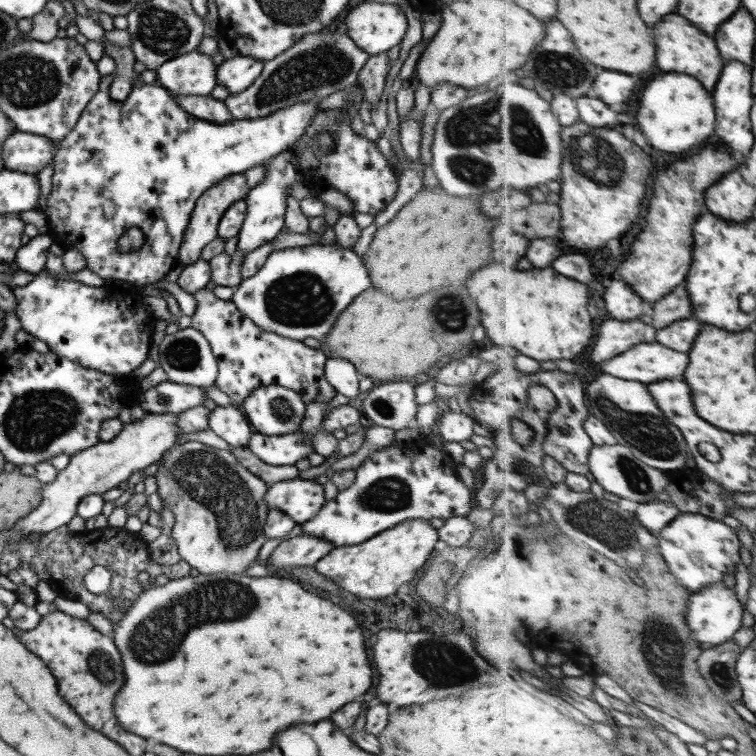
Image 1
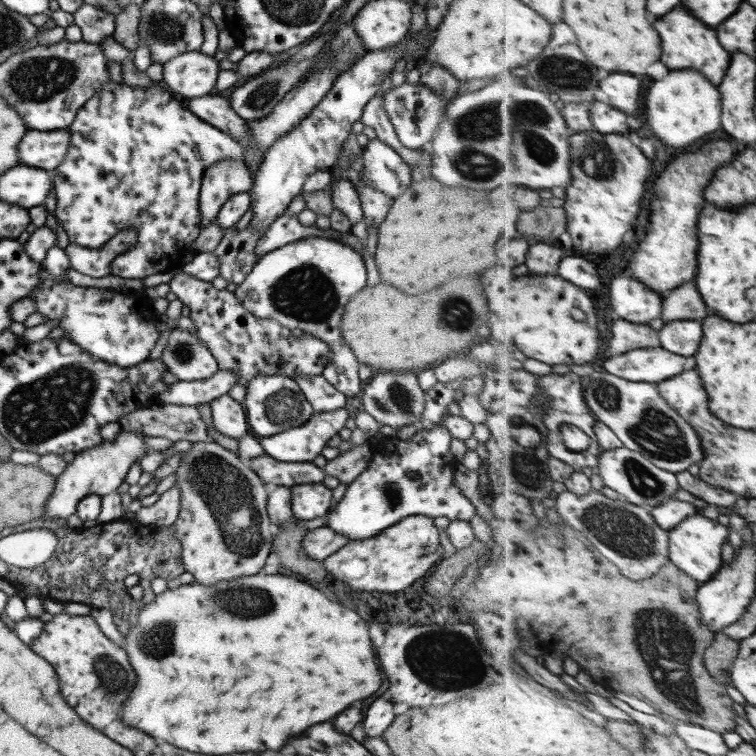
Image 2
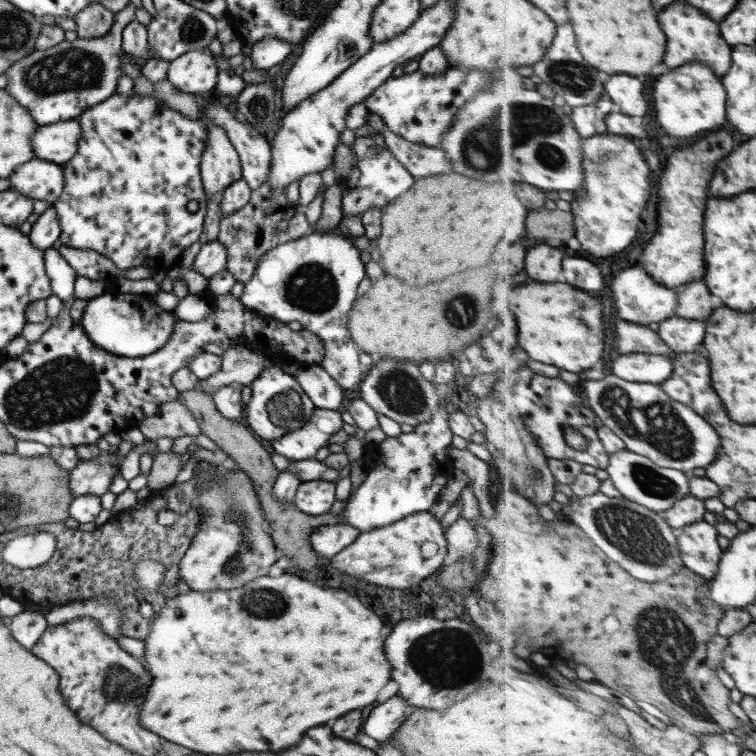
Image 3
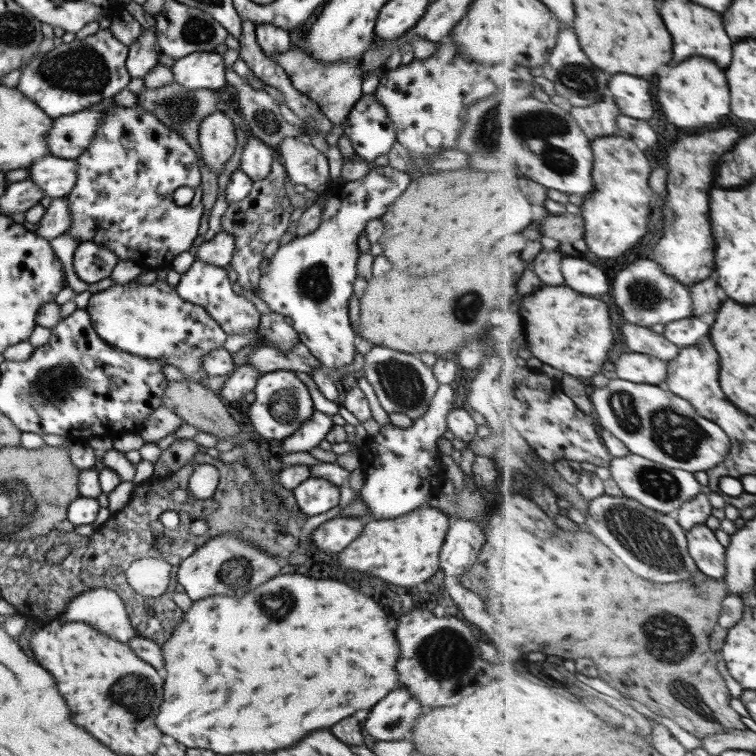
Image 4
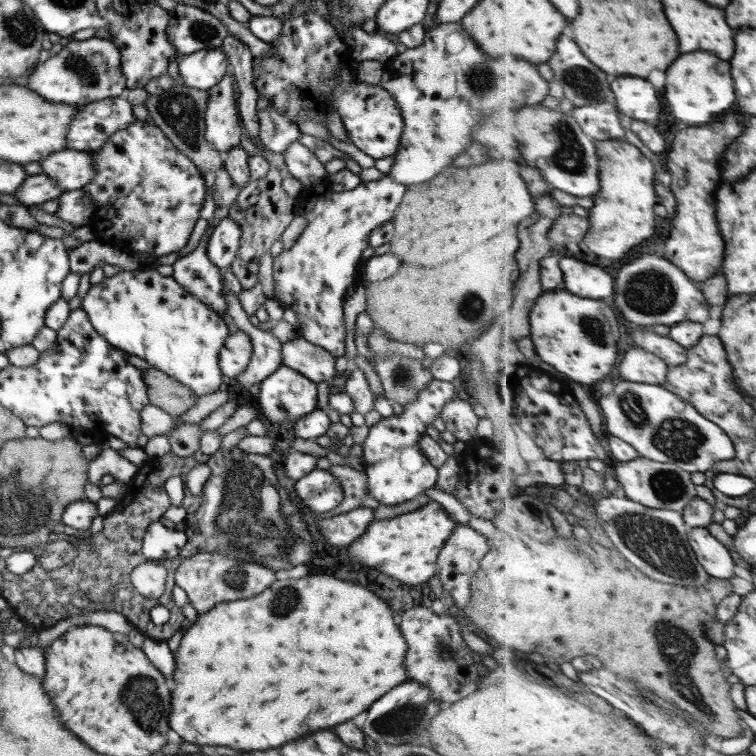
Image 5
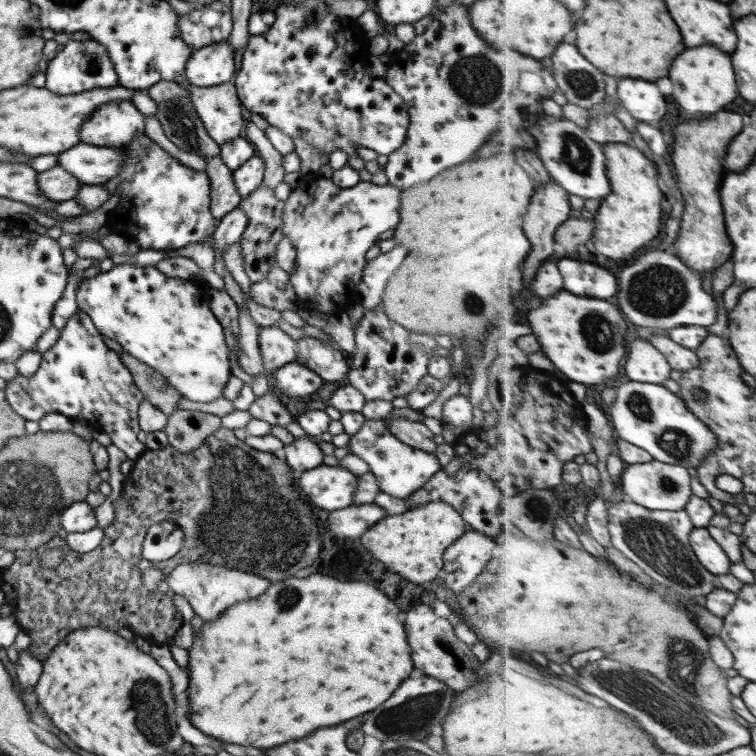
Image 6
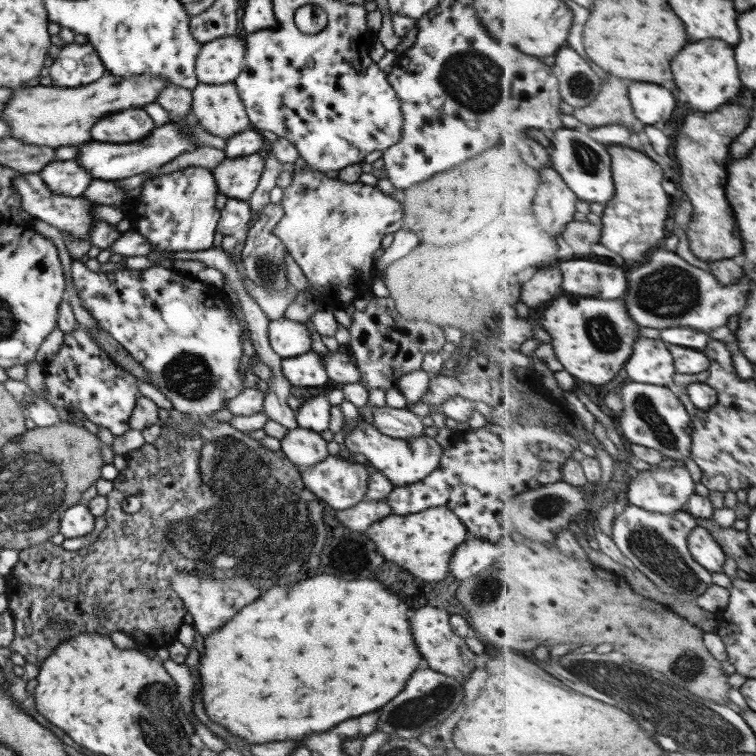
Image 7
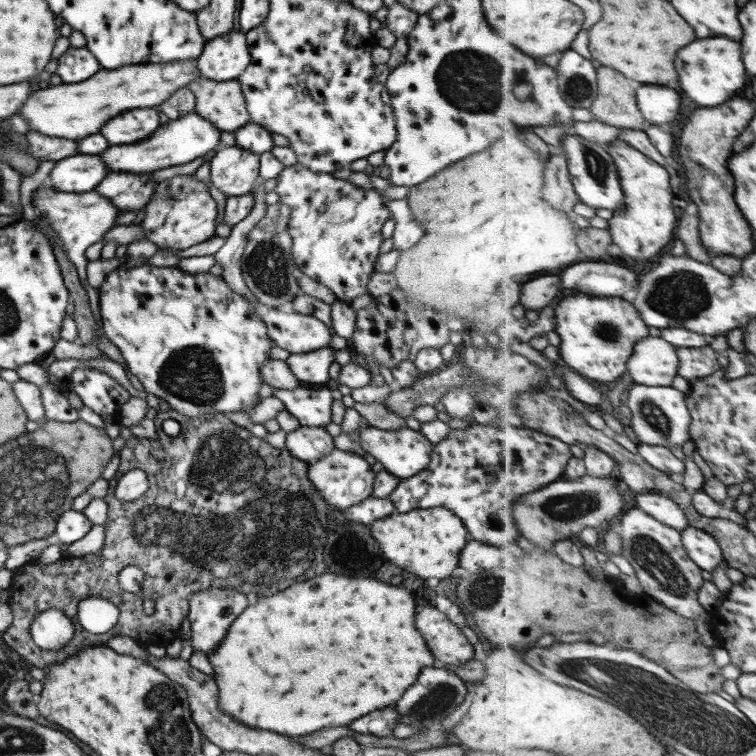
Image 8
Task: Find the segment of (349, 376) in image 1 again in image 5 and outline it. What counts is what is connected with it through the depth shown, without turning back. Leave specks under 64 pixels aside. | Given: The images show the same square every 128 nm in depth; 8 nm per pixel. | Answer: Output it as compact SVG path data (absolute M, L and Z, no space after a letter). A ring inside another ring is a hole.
M383 174L378 180L370 182L361 181L352 190L342 192L325 192L320 195L317 188L305 188L295 199L294 215L301 215L306 222L298 241L289 249L282 250L272 260L272 282L275 282L275 300L282 309L300 315L298 319L301 325L301 338L307 342L323 348L325 352L337 358L345 354L345 326L343 325L343 310L341 304L345 300L347 288L353 286L355 280L360 280L357 266L361 262L361 253L367 247L367 238L377 226L390 222L393 218L393 210L401 202L401 196L405 192L405 186Z

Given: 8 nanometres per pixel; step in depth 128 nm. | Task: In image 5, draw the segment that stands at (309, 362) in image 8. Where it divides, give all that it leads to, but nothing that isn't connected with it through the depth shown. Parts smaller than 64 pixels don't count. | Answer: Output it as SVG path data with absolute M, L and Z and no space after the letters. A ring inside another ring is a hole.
M287 366L277 367L259 383L259 395L255 399L257 409L261 412L260 418L265 418L279 433L281 424L295 422L317 408L316 386L317 383Z

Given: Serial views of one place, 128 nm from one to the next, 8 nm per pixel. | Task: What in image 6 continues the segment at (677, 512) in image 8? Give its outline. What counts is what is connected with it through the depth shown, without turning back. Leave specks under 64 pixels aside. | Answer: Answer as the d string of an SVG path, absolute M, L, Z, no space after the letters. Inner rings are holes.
M657 460L647 463L630 464L620 474L623 493L630 501L649 510L685 510L693 496L691 490L691 474L683 466L663 463Z

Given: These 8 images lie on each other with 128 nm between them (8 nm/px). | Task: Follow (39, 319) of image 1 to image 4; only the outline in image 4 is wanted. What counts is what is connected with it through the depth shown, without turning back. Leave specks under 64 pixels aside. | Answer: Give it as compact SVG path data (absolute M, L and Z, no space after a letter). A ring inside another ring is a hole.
M137 278L123 284L113 284L107 289L92 294L91 303L85 307L95 334L105 344L114 346L123 352L137 355L141 358L157 359L179 369L187 380L201 382L207 377L203 367L203 357L213 349L219 348L225 342L225 332L205 310L195 304L184 302L177 297L175 287L169 286L158 278L149 285L138 284Z

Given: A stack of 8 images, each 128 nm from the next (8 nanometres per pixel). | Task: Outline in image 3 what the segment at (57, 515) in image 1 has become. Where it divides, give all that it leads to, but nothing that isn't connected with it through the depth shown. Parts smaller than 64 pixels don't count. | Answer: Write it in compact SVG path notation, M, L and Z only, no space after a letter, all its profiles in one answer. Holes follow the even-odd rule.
M116 452L99 453L95 458L81 459L69 471L69 494L73 497L105 494L111 478L119 472L114 455L117 456Z

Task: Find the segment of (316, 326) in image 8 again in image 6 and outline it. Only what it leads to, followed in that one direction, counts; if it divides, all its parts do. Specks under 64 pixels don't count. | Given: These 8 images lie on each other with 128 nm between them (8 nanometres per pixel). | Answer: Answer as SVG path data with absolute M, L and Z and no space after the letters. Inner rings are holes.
M261 327L257 340L263 373L276 371L284 364L295 360L296 340L291 339L278 327Z

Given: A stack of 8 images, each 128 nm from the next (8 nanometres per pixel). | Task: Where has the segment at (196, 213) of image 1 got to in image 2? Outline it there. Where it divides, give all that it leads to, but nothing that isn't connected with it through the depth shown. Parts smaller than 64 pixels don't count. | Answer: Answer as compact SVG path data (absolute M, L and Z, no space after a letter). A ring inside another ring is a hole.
M220 161L206 169L196 202L199 231L216 220L221 206L231 195L248 193L251 188L250 171L240 161Z

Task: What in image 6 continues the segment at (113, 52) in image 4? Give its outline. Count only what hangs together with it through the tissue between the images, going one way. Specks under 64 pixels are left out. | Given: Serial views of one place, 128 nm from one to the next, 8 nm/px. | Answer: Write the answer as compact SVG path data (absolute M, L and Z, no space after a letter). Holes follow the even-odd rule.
M91 38L84 41L69 39L65 45L58 47L55 58L49 60L45 70L44 87L57 96L79 94L96 88L111 88L117 84L117 75L105 47Z

